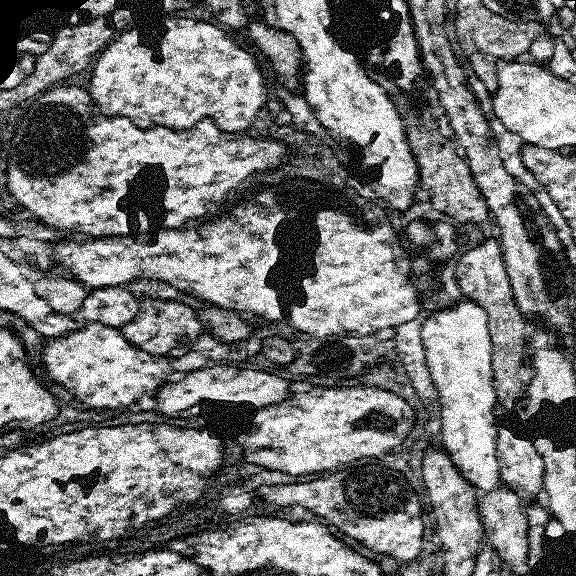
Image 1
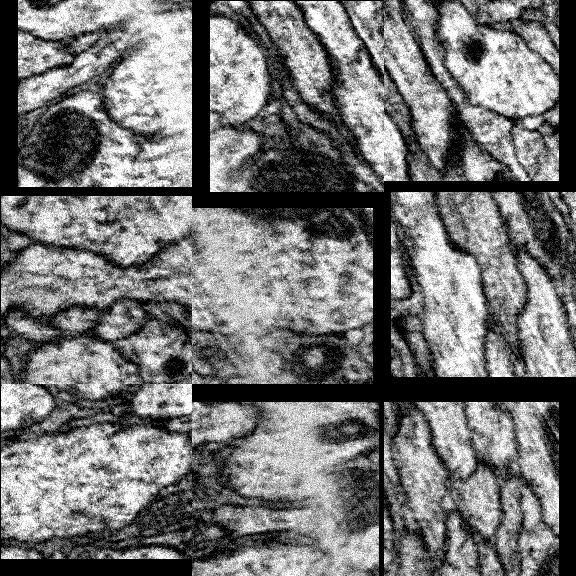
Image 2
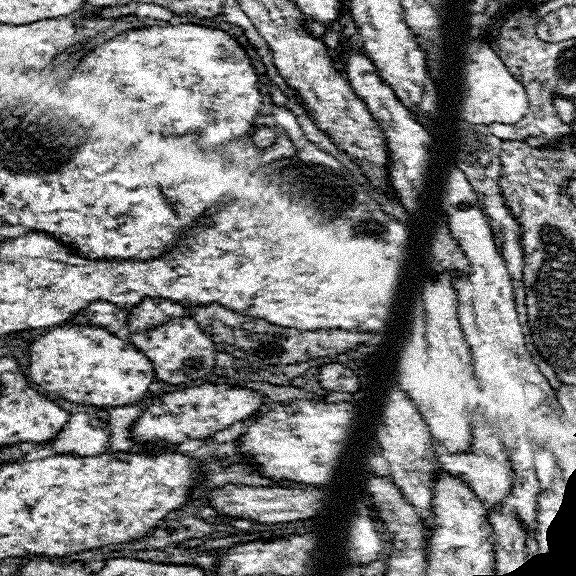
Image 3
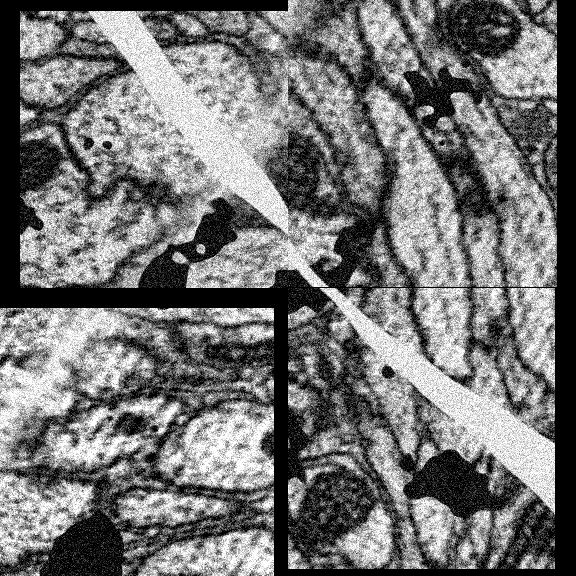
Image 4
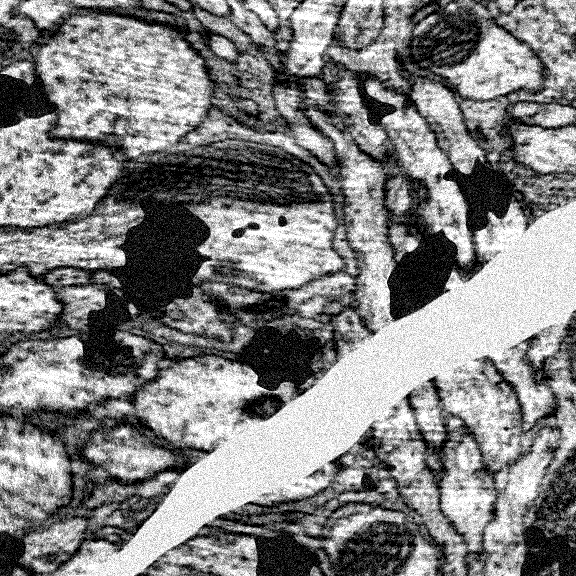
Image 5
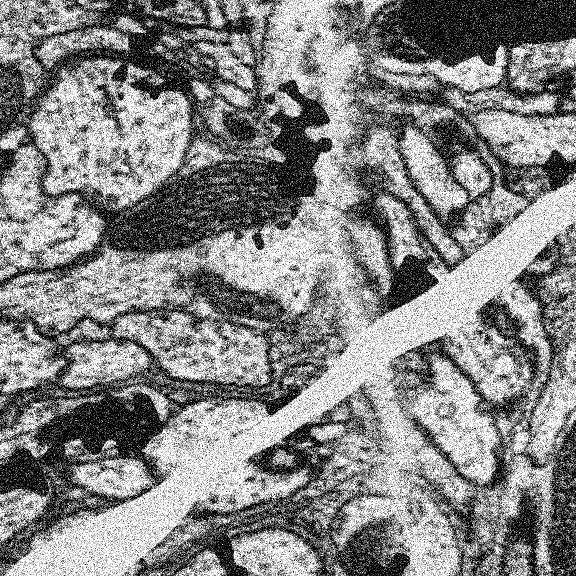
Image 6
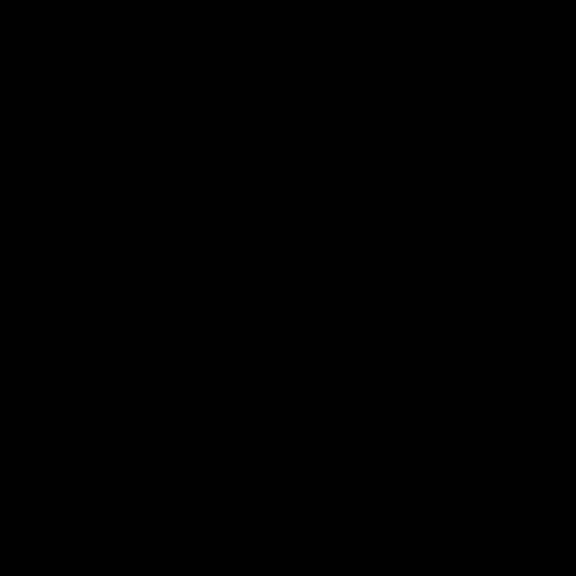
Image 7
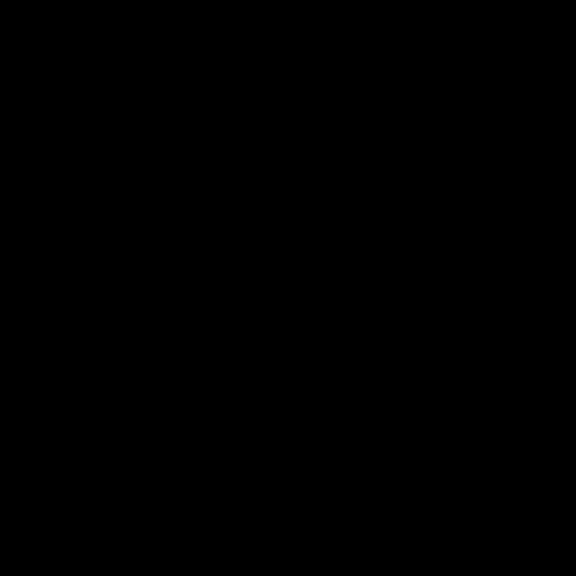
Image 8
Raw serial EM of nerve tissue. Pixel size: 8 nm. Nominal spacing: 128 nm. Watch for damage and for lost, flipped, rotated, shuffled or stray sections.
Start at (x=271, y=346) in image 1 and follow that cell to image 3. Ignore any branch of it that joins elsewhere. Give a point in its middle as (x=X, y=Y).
(x=334, y=377)

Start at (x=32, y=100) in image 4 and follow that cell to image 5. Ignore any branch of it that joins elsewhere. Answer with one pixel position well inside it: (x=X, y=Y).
(x=46, y=8)

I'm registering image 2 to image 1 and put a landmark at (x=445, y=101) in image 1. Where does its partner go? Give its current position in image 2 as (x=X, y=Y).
(x=423, y=78)

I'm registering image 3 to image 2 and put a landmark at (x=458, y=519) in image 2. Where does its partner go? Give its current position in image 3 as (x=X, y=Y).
(x=468, y=515)

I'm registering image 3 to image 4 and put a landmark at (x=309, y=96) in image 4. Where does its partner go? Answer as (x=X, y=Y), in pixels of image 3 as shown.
(x=327, y=126)

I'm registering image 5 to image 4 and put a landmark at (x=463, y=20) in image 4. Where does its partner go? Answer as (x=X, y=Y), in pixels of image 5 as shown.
(x=441, y=37)

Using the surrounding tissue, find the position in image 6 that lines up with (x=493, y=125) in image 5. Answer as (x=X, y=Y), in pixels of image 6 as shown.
(x=493, y=120)

